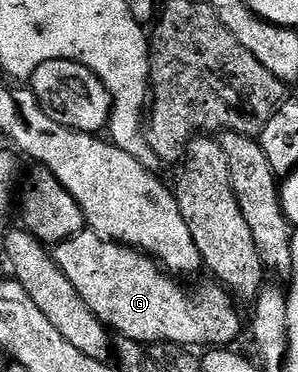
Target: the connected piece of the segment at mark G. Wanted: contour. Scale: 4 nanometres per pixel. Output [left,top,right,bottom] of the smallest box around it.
[53,228,245,348]

